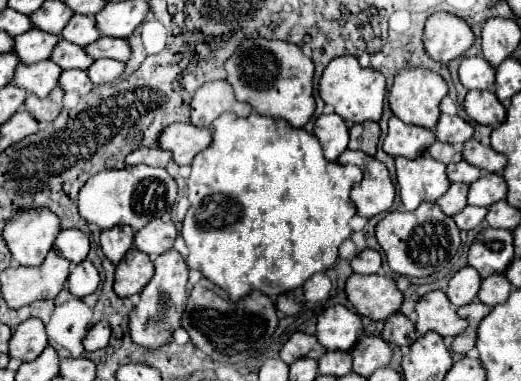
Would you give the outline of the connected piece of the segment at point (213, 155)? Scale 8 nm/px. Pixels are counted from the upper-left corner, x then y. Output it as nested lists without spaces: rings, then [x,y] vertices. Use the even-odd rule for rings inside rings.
[[[222,114],[212,124],[212,144],[210,144],[210,148],[200,152],[192,162],[192,174],[190,174],[188,190],[186,190],[188,200],[190,200],[190,208],[188,208],[188,214],[182,222],[184,224],[182,236],[184,236],[186,246],[188,246],[186,262],[188,262],[190,268],[202,272],[204,278],[214,282],[222,290],[226,290],[228,298],[232,298],[232,300],[240,300],[254,290],[260,290],[266,296],[278,296],[282,292],[294,290],[294,288],[302,286],[312,274],[324,272],[336,262],[338,246],[350,236],[350,232],[352,232],[350,230],[350,218],[356,214],[356,208],[354,208],[348,194],[350,194],[352,186],[360,180],[362,180],[362,170],[358,166],[352,166],[352,164],[342,166],[342,164],[336,164],[336,162],[328,162],[322,154],[318,138],[308,134],[304,128],[292,128],[288,122],[276,120],[276,118],[270,118],[270,116],[250,114],[246,118],[240,118],[236,114]]]

